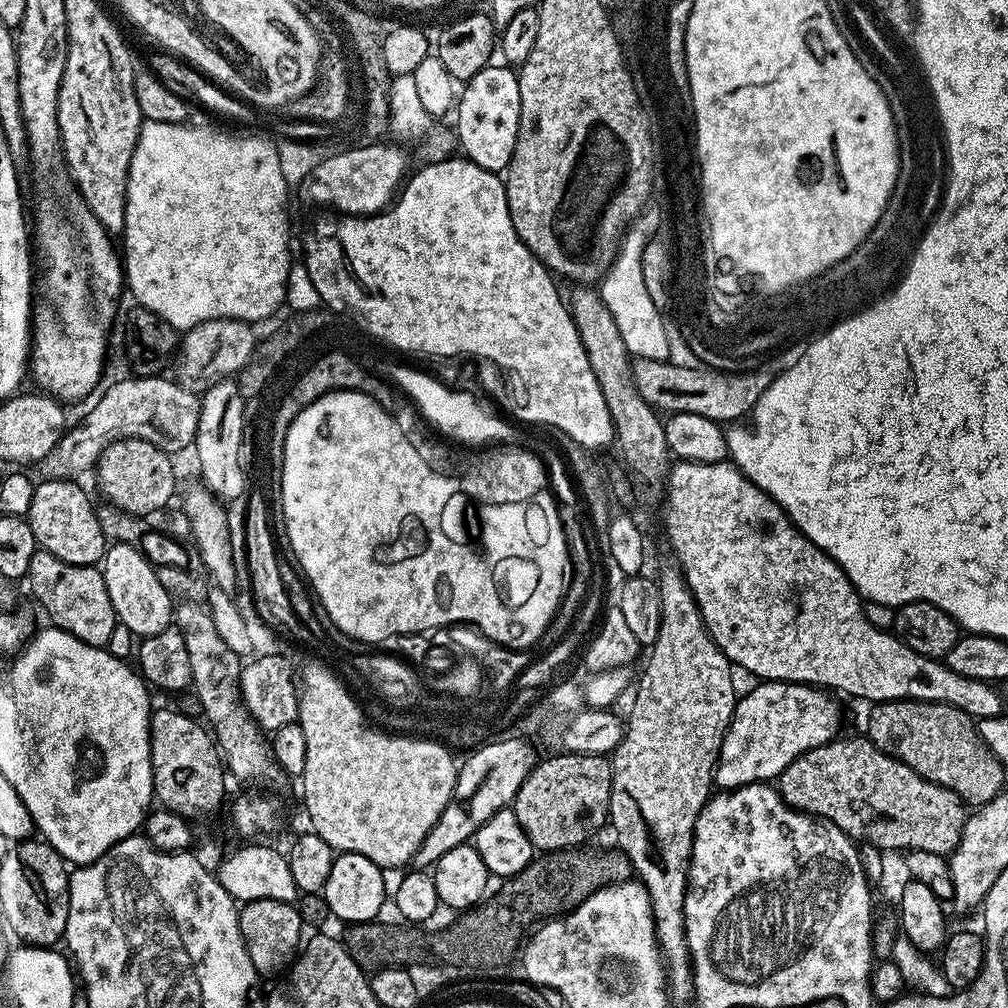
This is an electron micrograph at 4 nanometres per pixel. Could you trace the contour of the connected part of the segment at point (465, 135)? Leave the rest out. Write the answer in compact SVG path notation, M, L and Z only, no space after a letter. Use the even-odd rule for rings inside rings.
M489 66L483 68L478 74L474 74L474 78L463 85L458 96L458 103L454 108L454 117L456 116L455 139L460 148L464 147L463 155L478 166L497 174L503 173L512 160L520 125L520 77L511 67L503 67Z

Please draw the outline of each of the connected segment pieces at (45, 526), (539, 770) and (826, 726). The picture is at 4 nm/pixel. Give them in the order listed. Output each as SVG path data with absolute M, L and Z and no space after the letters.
M44 480L36 484L34 498L26 517L43 551L71 564L99 565L104 559L106 541L98 526L97 505L72 480Z
M564 752L560 756L552 756L549 760L541 759L533 768L531 774L522 782L522 786L518 790L518 794L511 802L512 813L518 818L518 822L522 826L522 830L526 834L526 838L530 838L533 849L539 850L541 853L558 852L566 848L576 848L583 840L588 840L600 827L605 827L606 821L609 819L608 803L610 802L610 794L612 793L612 765L608 756L587 756L581 752Z
M766 680L757 683L757 688L752 688L748 693L741 695L736 702L736 709L732 715L732 721L728 723L728 730L724 733L724 741L720 747L720 759L716 762L716 771L714 773L714 784L717 789L731 790L733 788L741 788L747 784L762 784L765 782L775 781L782 774L782 770L786 770L786 766L790 766L790 762L794 762L804 752L808 752L812 748L817 748L823 744L827 744L829 740L837 735L836 732L840 728L840 708L836 705L837 697L829 694L825 689L810 684L789 684L787 680Z

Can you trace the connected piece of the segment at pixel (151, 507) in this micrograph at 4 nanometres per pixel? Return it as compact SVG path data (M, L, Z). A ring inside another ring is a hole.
M131 436L128 440L113 440L111 444L105 444L103 452L99 453L94 465L96 472L96 484L100 487L103 499L112 507L129 512L132 516L148 518L151 512L164 508L172 500L176 492L176 468L172 465L173 457L163 452L158 446L154 446L145 440L139 440Z

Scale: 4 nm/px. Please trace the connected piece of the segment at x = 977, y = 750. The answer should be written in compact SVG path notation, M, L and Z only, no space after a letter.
M882 700L869 708L867 739L922 778L950 790L965 805L985 804L1005 791L1005 765L976 733L976 720L962 710L925 700Z

